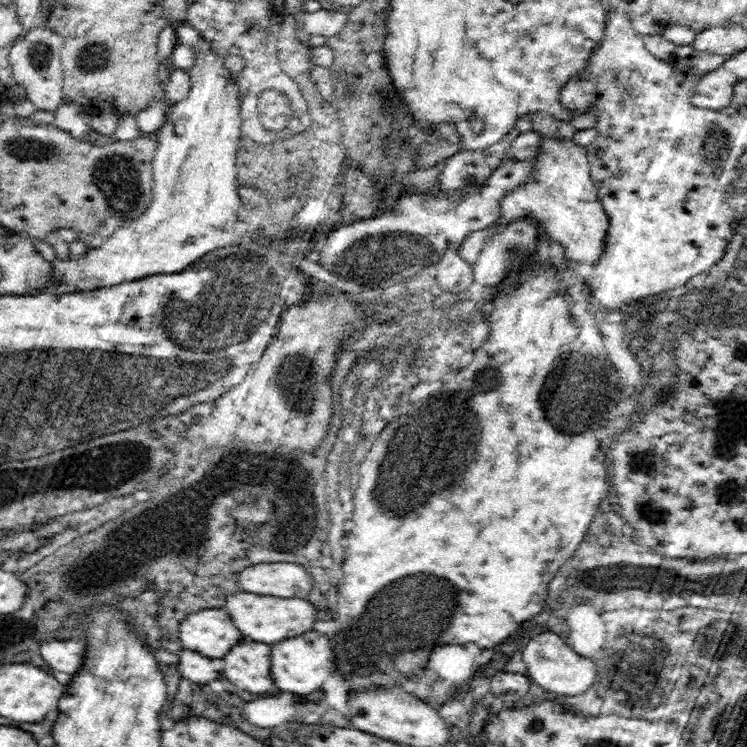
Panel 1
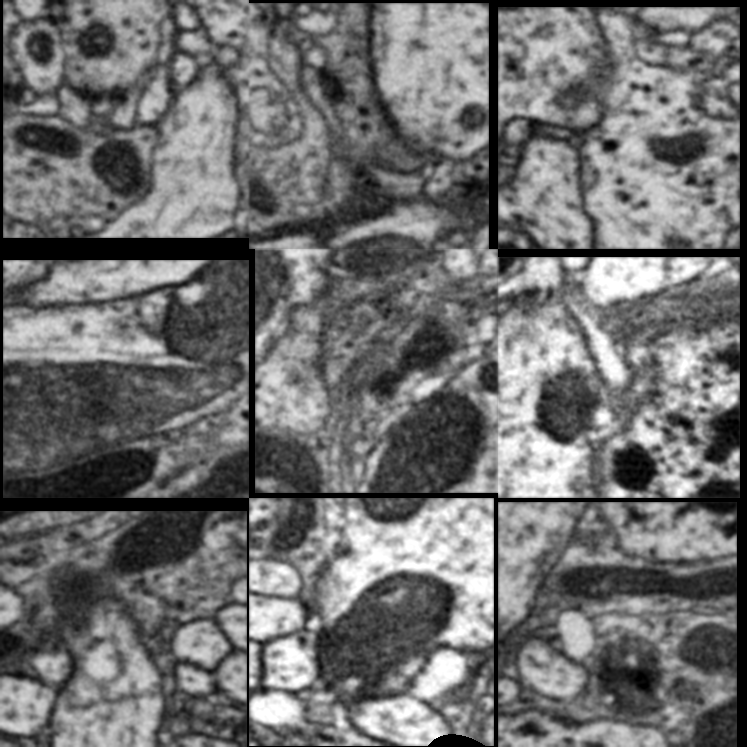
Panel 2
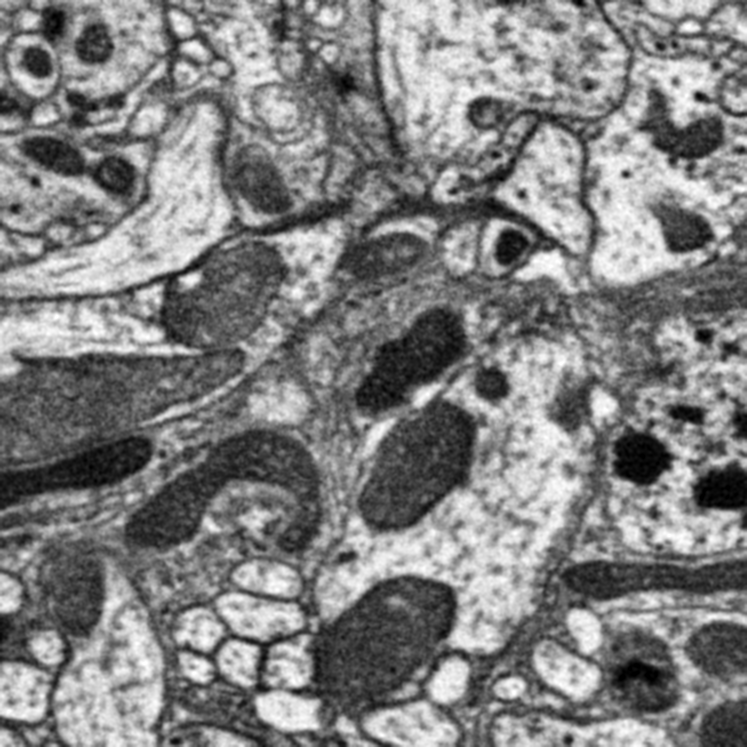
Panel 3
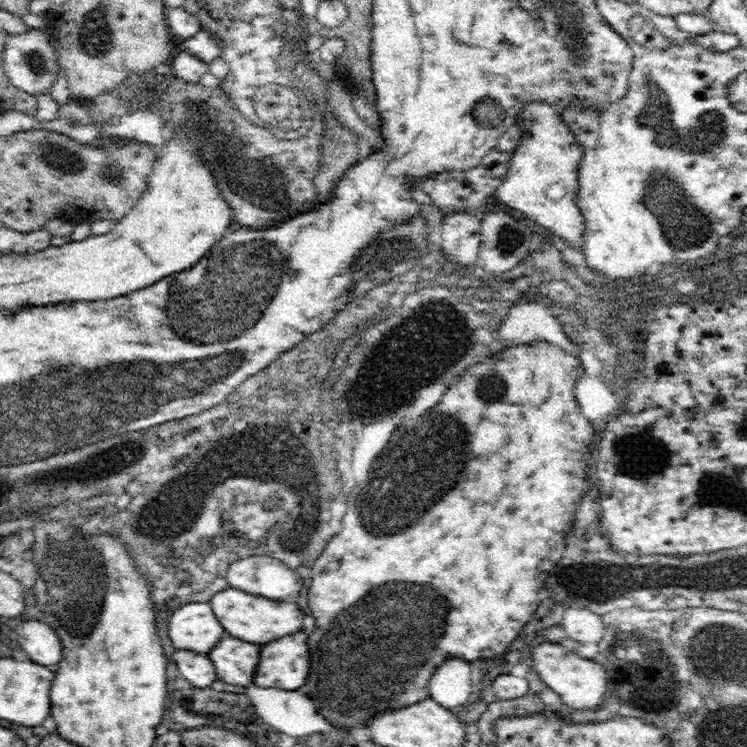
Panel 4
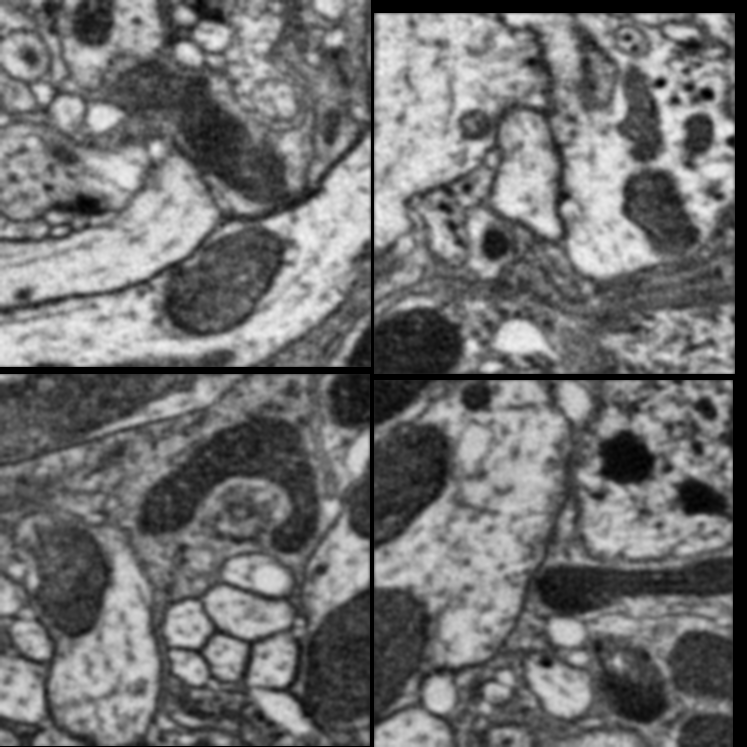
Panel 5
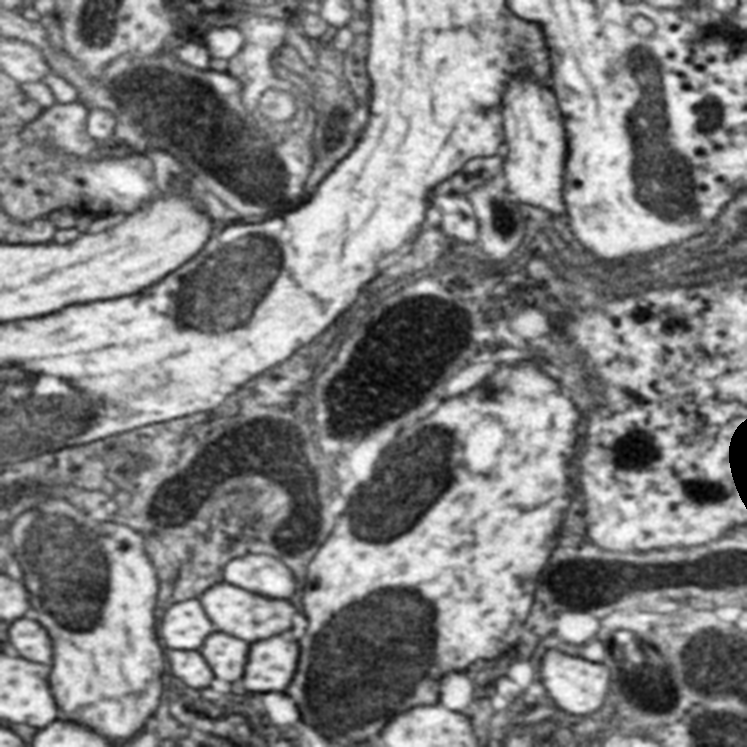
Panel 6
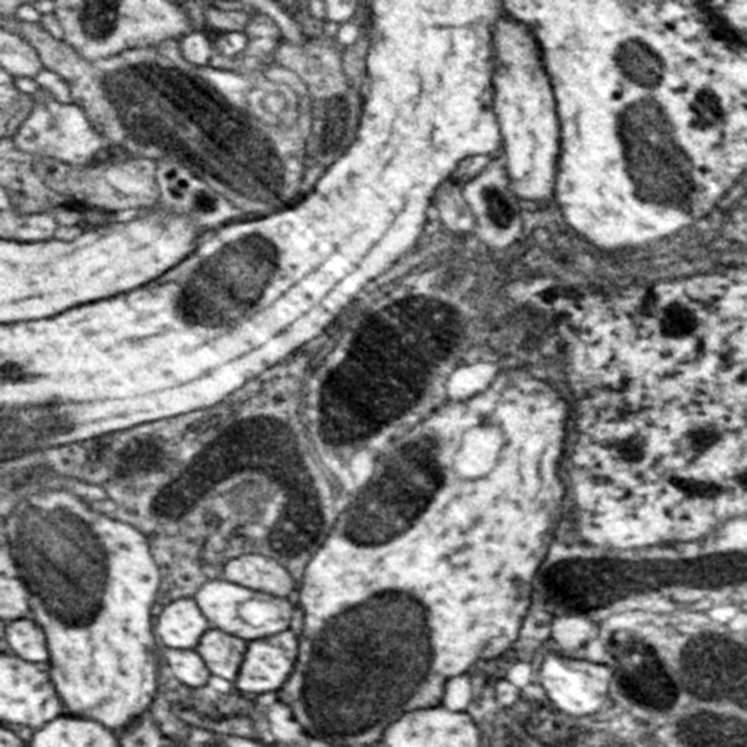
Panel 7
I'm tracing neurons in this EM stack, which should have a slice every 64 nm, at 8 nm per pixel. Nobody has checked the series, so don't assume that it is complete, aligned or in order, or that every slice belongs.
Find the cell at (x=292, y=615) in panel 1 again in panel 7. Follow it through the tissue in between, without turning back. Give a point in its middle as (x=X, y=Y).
(x=253, y=615)

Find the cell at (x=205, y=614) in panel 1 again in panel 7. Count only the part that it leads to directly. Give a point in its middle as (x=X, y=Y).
(x=182, y=625)

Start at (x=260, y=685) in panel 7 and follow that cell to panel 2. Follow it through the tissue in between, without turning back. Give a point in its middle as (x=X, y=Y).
(x=291, y=663)

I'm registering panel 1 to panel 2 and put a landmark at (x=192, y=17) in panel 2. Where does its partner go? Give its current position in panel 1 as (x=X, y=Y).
(x=190, y=29)

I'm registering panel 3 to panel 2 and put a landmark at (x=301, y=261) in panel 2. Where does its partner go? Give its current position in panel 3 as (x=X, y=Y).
(x=296, y=266)

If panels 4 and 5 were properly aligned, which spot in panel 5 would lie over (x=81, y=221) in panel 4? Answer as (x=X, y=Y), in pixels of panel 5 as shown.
(x=78, y=214)

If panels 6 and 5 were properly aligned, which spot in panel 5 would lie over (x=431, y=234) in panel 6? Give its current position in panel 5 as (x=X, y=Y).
(x=419, y=246)

